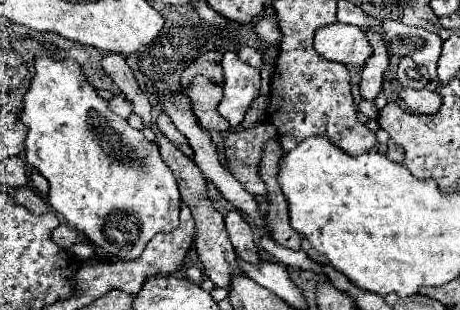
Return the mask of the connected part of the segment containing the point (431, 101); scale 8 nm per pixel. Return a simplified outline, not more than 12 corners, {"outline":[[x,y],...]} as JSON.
{"outline":[[400,89],[398,97],[414,113],[440,109],[438,93],[430,89]]}

